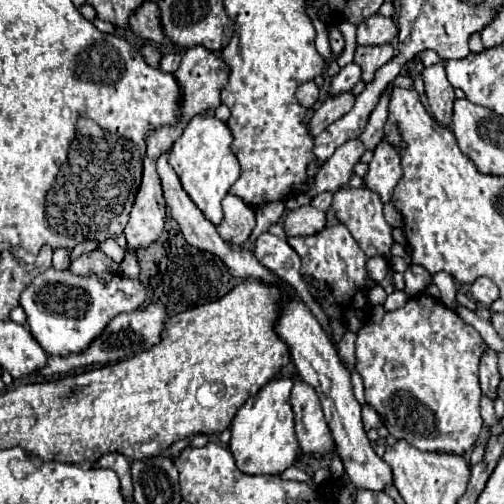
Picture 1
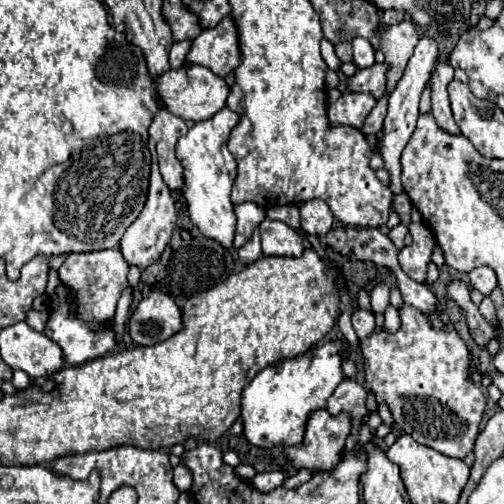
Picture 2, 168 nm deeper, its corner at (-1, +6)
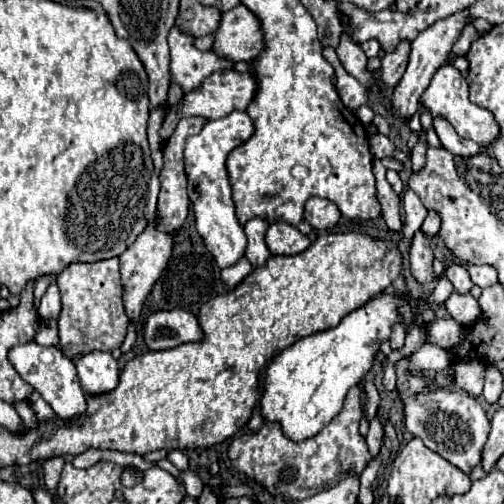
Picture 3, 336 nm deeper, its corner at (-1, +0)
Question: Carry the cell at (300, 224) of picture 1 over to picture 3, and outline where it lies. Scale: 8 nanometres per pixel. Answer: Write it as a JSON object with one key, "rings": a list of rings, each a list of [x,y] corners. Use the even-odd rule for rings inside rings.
{"rings":[[[311,197],[305,203],[305,219],[313,225],[313,229],[317,231],[329,231],[337,225],[341,213],[335,207],[335,203],[331,203],[329,199],[321,199],[321,197]]]}

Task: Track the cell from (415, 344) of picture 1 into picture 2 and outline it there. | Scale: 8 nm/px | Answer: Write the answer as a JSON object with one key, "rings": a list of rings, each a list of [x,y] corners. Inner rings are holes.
{"rings":[[[437,303],[437,313],[443,321],[443,327],[437,329],[431,325],[429,313],[419,313],[419,309],[411,305],[399,307],[401,329],[395,333],[387,333],[385,329],[373,331],[367,339],[361,339],[363,367],[365,367],[365,389],[375,395],[379,405],[387,405],[395,425],[399,425],[405,433],[409,433],[417,443],[427,445],[447,457],[463,459],[475,443],[479,433],[479,423],[485,411],[485,395],[477,385],[469,379],[469,349],[459,337],[455,325],[451,323],[447,311],[441,303]]]}

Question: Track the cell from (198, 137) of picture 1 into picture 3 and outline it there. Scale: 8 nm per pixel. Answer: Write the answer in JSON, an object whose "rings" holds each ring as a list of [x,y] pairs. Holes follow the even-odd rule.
{"rings":[[[233,111],[227,117],[207,121],[201,133],[189,137],[185,145],[185,171],[189,177],[189,199],[193,203],[195,225],[199,235],[205,239],[207,251],[213,255],[213,261],[221,269],[231,267],[241,257],[245,257],[245,247],[247,247],[245,231],[235,215],[225,159],[235,147],[245,143],[253,135],[253,131],[255,127],[251,117],[245,111]]]}

